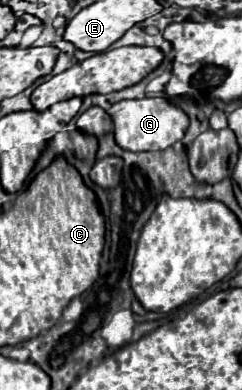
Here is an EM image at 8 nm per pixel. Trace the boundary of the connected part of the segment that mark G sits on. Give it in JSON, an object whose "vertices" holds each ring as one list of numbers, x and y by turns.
{"vertices":[[141,98,141,100,121,100,113,104,109,116,115,126,115,142,131,152,143,150,165,150,179,142,187,130,187,114,167,98]]}

